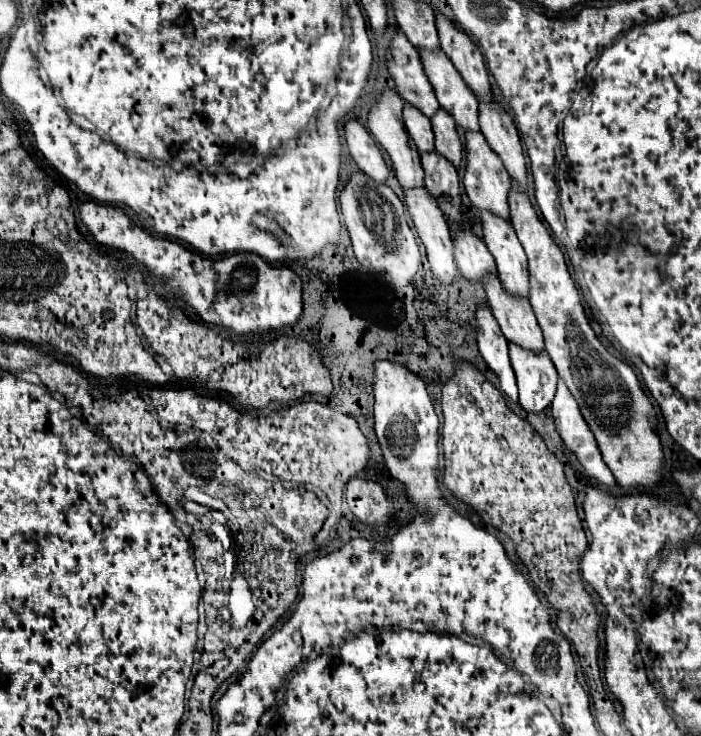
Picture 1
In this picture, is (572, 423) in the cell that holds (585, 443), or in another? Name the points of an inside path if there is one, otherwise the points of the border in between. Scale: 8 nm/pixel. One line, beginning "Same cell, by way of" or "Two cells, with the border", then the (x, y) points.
Same cell, by way of (580, 432)

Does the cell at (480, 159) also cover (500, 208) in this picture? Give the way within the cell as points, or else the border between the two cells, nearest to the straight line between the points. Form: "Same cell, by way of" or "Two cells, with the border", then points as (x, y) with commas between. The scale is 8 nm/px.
Same cell, by way of (493, 194)

